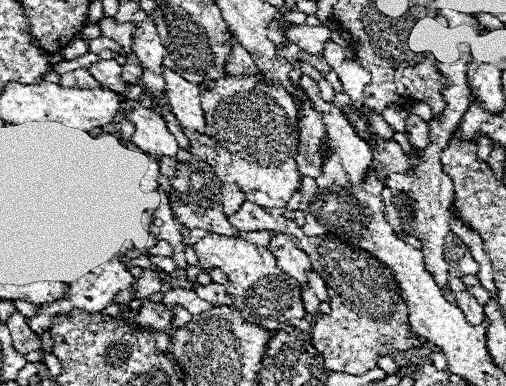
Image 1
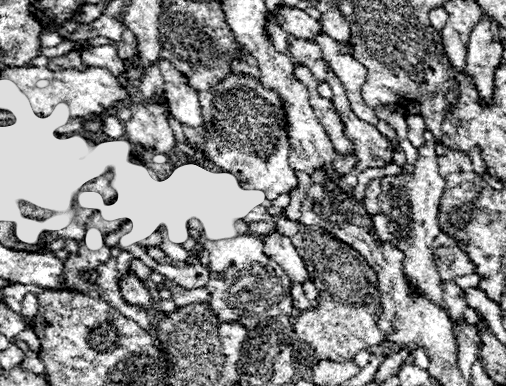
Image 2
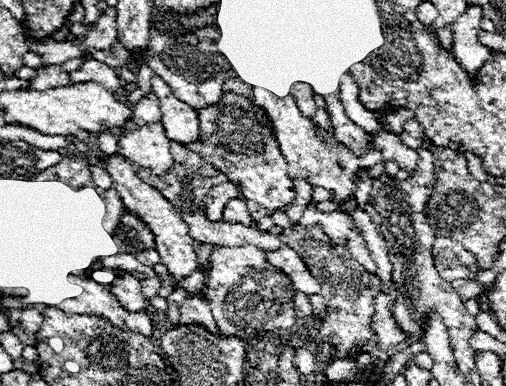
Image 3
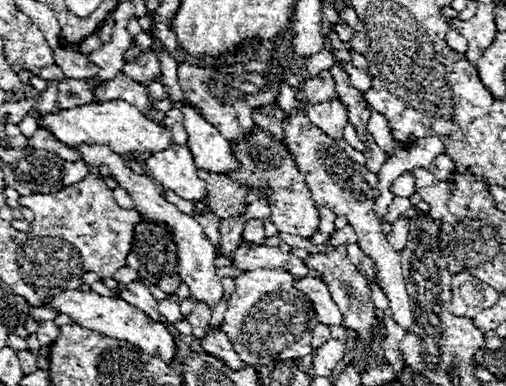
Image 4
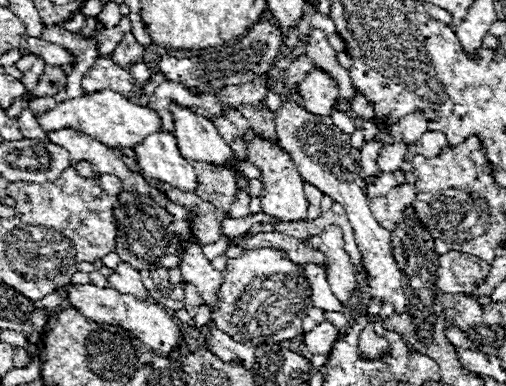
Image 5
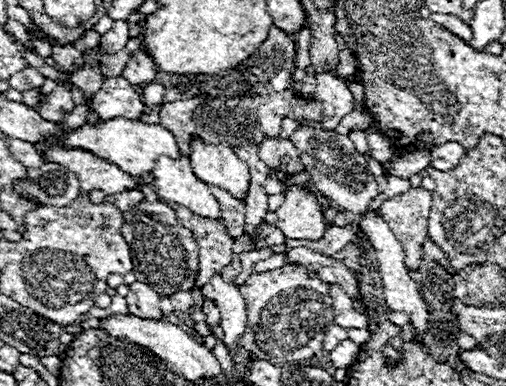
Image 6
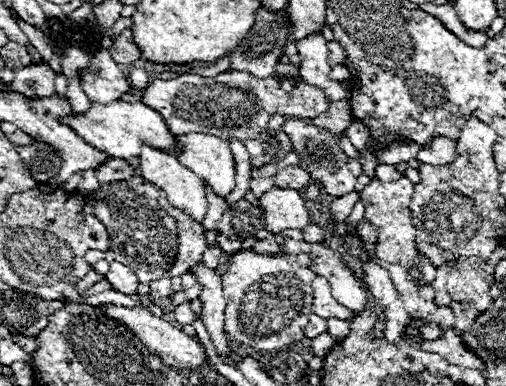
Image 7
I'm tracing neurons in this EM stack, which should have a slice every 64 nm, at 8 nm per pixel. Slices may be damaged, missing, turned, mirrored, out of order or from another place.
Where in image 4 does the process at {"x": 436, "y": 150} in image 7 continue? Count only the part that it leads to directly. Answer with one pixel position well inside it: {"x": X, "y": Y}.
{"x": 442, "y": 169}

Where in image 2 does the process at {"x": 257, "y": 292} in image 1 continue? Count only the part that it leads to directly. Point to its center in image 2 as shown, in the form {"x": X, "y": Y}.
{"x": 247, "y": 287}

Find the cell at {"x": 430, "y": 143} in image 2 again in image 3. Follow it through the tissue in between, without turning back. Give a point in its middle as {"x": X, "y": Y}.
{"x": 404, "y": 229}

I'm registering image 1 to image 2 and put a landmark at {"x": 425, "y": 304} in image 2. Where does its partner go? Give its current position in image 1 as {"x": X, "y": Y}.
{"x": 439, "y": 306}

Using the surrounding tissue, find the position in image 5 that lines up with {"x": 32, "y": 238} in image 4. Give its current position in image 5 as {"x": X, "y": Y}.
{"x": 21, "y": 227}

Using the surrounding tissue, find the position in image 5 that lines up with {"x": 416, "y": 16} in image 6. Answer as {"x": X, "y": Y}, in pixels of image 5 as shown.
{"x": 406, "y": 6}

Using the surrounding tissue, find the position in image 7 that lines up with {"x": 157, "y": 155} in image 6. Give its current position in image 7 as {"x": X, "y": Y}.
{"x": 142, "y": 135}

